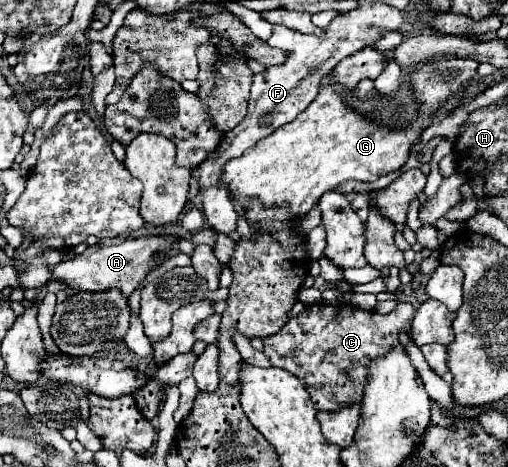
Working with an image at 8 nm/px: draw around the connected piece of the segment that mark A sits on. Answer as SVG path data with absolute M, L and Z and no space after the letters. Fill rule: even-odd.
M114 237L102 239L98 245L88 247L82 255L72 261L62 261L52 269L52 279L60 279L62 283L70 285L72 289L82 291L104 291L104 289L118 289L128 299L134 289L144 281L144 277L156 267L154 255L164 253L168 255L176 237Z

